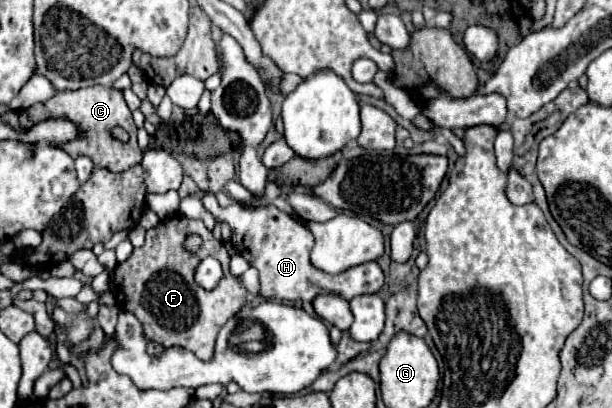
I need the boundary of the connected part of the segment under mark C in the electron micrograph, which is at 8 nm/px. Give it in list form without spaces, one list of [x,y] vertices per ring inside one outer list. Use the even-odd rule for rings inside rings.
[[[93,85],[93,87],[83,87],[77,91],[59,91],[55,93],[55,97],[47,99],[45,103],[35,103],[29,109],[19,113],[19,121],[23,129],[29,129],[31,125],[35,125],[41,119],[47,117],[67,117],[75,123],[79,123],[85,131],[85,137],[73,141],[73,143],[65,143],[63,149],[71,155],[71,157],[79,157],[79,155],[87,155],[91,157],[91,161],[95,163],[95,167],[103,167],[109,171],[127,171],[133,165],[137,165],[143,157],[143,151],[137,145],[137,127],[131,119],[131,111],[123,99],[123,93],[119,89],[113,87],[103,87],[103,85]],[[115,127],[123,127],[129,133],[129,141],[123,143],[119,139],[113,137],[113,129]]]

